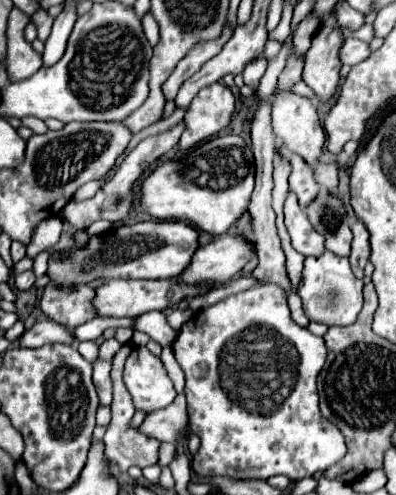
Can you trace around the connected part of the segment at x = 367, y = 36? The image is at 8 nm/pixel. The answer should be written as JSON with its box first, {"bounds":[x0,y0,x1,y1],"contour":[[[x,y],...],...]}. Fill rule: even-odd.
{"bounds":[342,25,374,43],"contour":[[[364,25],[364,27],[360,27],[358,31],[354,32],[342,27],[342,32],[344,33],[344,38],[358,37],[358,39],[362,39],[362,41],[366,41],[366,43],[370,43],[370,41],[374,39],[374,29],[372,29],[372,25]]]}

